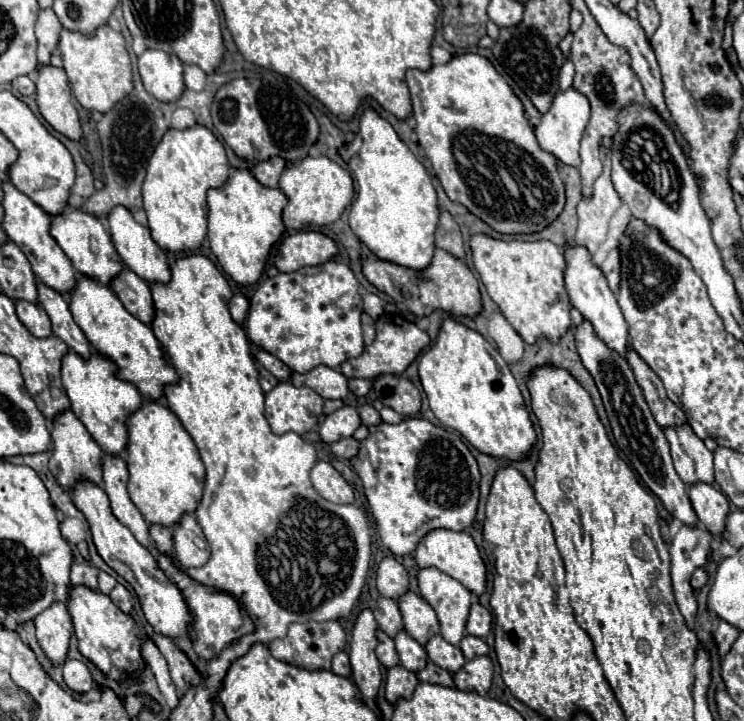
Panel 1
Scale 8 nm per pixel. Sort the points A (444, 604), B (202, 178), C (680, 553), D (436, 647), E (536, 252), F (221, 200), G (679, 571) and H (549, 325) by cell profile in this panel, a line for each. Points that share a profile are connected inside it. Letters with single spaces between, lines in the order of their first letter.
A
B
C G
D
E H
F

